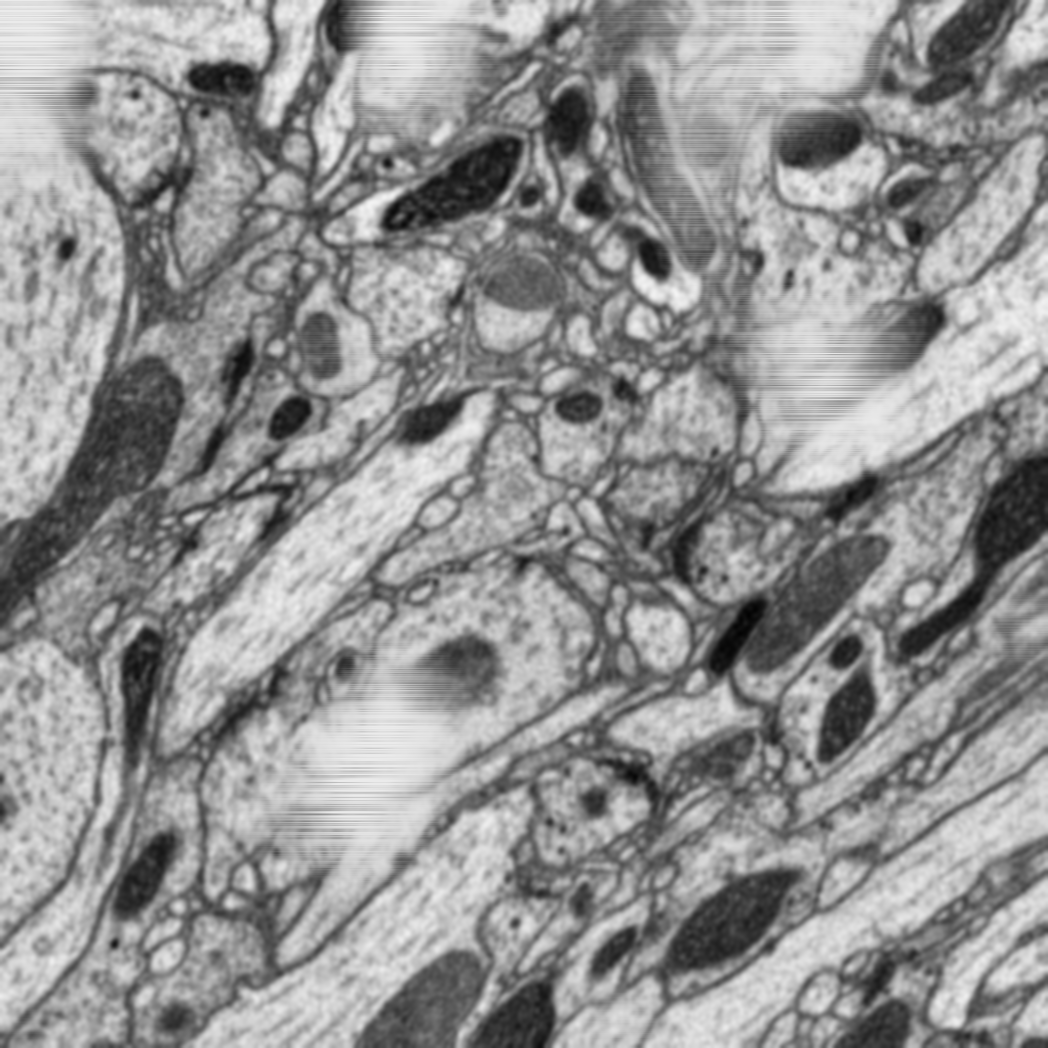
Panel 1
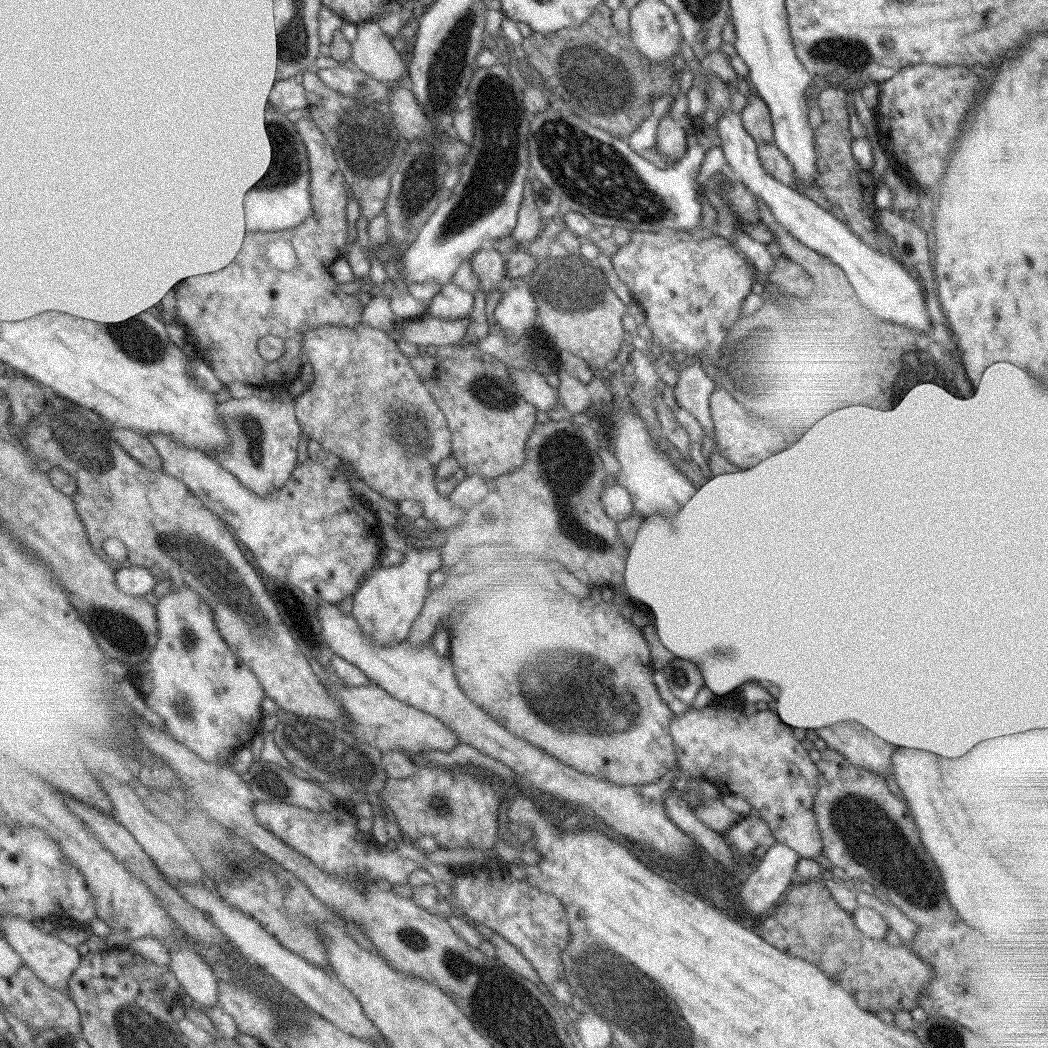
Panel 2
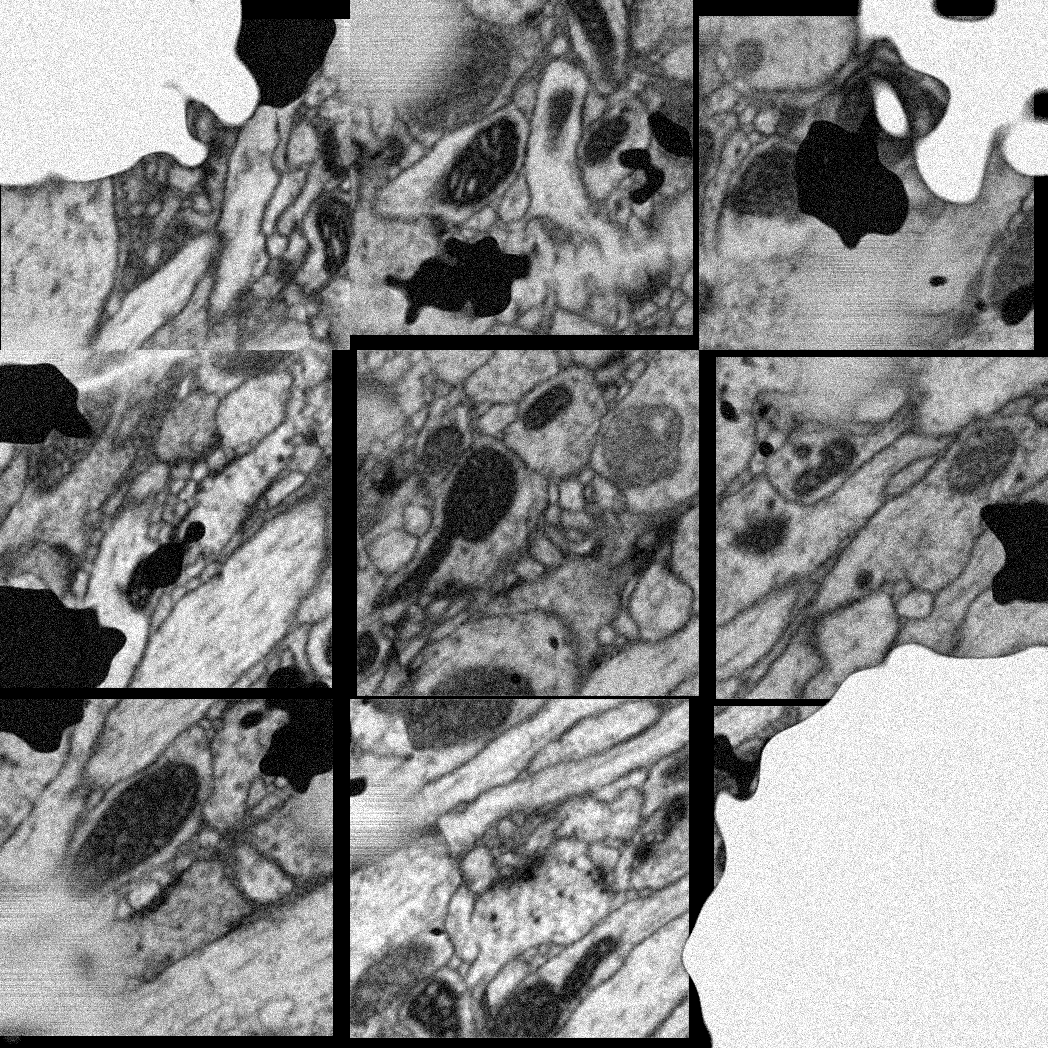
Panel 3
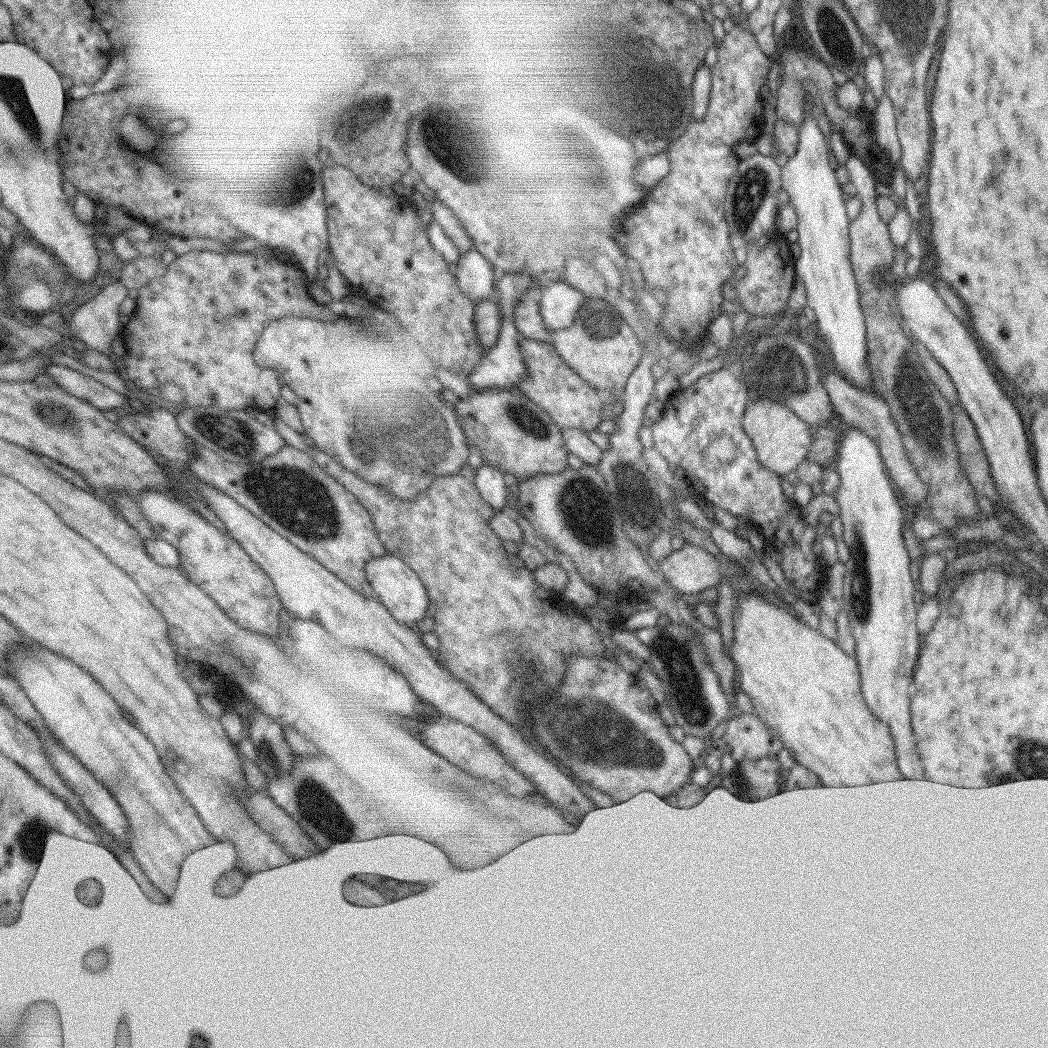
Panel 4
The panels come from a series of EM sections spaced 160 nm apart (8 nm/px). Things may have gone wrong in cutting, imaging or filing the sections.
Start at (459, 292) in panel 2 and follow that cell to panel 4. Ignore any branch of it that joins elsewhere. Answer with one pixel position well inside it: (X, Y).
(476, 276)

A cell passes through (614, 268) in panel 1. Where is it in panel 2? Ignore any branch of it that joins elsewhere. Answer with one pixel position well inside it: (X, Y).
(489, 265)

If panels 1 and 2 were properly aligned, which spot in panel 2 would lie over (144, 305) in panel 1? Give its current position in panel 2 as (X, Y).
(918, 290)

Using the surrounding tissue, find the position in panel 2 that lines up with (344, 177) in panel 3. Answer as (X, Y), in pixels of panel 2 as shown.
(716, 146)

